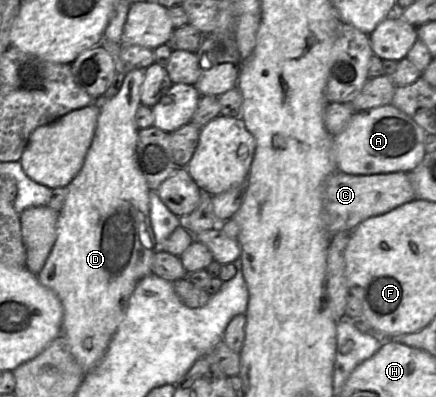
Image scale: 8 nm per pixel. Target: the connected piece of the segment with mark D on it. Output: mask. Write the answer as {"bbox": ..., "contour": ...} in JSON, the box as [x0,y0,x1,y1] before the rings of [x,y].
{"bbox":[37,69,159,372],"contour":[[[133,69],[125,75],[124,81],[119,92],[107,101],[100,102],[99,115],[97,119],[96,129],[93,136],[92,143],[86,153],[83,166],[74,179],[66,186],[67,195],[65,202],[59,212],[56,228],[56,241],[53,248],[42,268],[37,275],[38,280],[42,285],[52,290],[63,307],[63,319],[62,319],[62,335],[66,338],[70,350],[75,357],[76,361],[82,367],[85,372],[89,372],[97,366],[97,364],[104,357],[109,344],[115,335],[119,325],[124,319],[126,308],[130,296],[141,279],[152,274],[151,265],[155,252],[159,249],[156,244],[155,237],[152,231],[150,222],[150,206],[149,197],[150,189],[146,182],[146,179],[140,170],[137,162],[137,138],[138,130],[135,115],[138,107],[141,105],[141,87],[145,79],[145,73],[142,69]]]}

